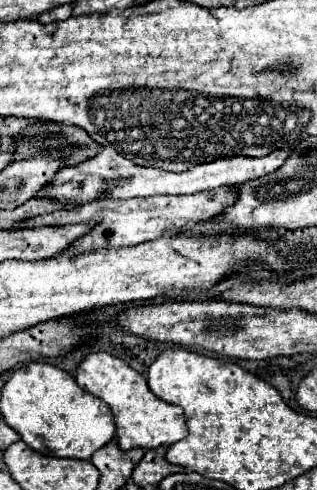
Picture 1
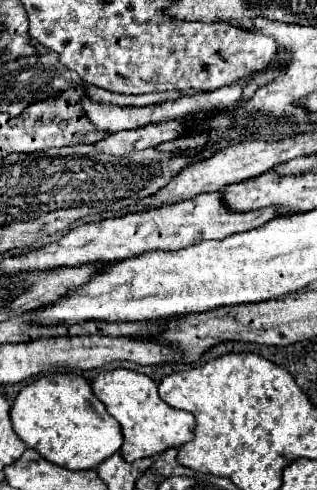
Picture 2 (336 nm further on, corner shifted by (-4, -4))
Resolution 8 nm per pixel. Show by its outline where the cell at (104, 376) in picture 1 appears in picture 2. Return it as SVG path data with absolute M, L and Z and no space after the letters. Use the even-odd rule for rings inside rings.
M124 367L102 371L92 381L92 391L106 405L106 411L120 423L124 435L120 453L128 463L160 455L170 447L182 447L194 439L194 415L164 403L156 383L138 371Z

